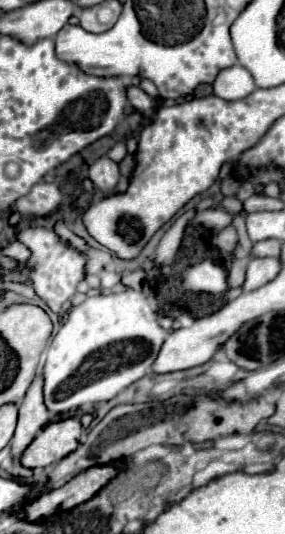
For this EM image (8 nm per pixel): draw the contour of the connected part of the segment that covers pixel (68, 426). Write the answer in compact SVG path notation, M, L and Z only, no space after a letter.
M64 418L50 422L24 450L20 462L26 468L44 468L72 450L76 450L82 434L82 424L78 418Z

